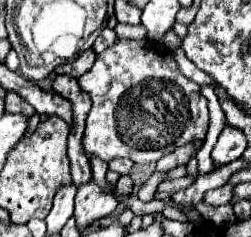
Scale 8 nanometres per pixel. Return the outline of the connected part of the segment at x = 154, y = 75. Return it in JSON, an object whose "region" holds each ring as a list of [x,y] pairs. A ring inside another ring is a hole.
{"region":[[[118,39],[96,57],[88,73],[78,77],[78,87],[92,99],[92,109],[86,117],[86,131],[82,137],[82,147],[88,155],[96,155],[104,161],[126,157],[134,163],[156,163],[176,147],[202,143],[206,137],[208,101],[200,93],[200,87],[180,73],[172,53],[160,41]]]}

